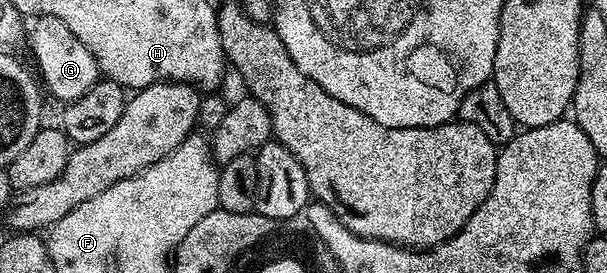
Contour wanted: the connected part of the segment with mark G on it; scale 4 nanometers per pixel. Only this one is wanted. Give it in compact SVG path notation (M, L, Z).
M41 16L33 19L31 24L26 42L32 46L32 54L36 58L34 66L47 95L51 99L53 96L54 99L60 100L59 102L82 98L82 94L86 94L86 90L90 90L90 86L94 86L102 76L94 54L90 54L90 50L82 46L78 34L72 33L70 26L66 26L66 22L58 18Z

